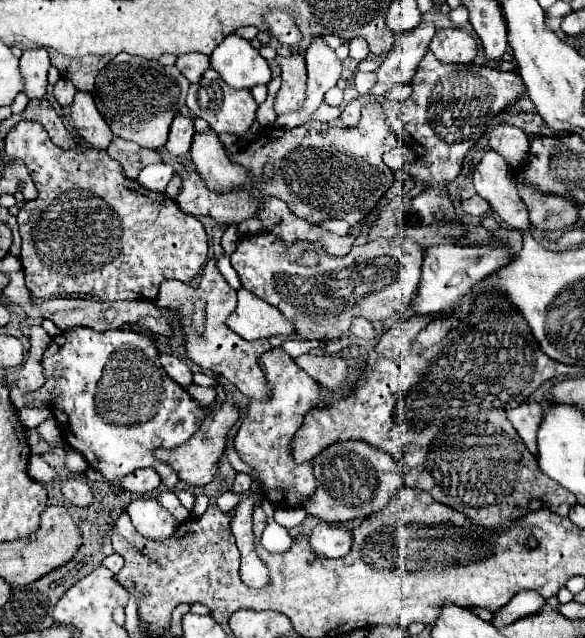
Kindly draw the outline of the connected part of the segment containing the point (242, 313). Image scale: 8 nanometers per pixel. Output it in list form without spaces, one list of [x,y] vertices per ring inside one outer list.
[[[246,289],[238,291],[238,307],[226,319],[226,325],[242,339],[268,339],[272,335],[290,335],[294,327],[282,317],[278,309],[258,299]]]

